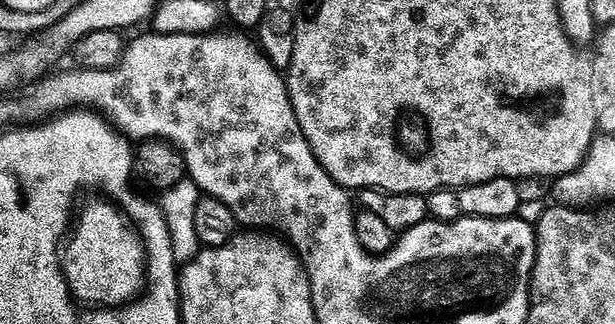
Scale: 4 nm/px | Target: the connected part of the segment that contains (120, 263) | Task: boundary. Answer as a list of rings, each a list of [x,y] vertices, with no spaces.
[[[105,203],[90,204],[83,210],[82,217],[78,220],[78,229],[75,230],[74,237],[72,232],[64,248],[62,270],[66,274],[66,283],[69,284],[75,301],[86,306],[129,304],[143,291],[146,283],[146,246],[138,234],[137,227],[125,212],[119,210],[113,203]]]

